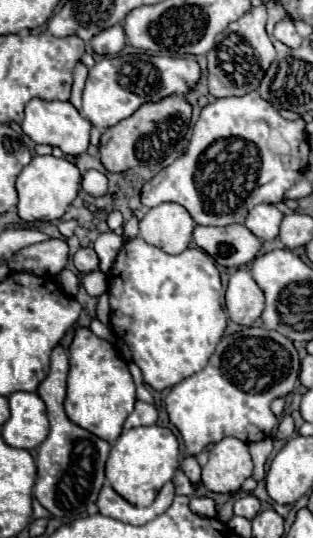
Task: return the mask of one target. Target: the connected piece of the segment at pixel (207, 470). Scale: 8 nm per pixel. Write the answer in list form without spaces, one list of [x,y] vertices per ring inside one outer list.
[[[222,438],[216,442],[202,468],[204,488],[216,494],[228,494],[252,474],[252,458],[248,446],[238,438]]]

